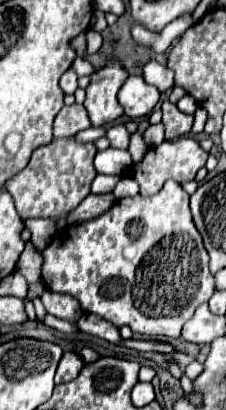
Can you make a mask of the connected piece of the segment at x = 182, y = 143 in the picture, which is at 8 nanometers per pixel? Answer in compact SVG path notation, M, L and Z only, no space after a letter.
M179 137L175 141L163 141L157 147L149 147L147 153L143 155L143 159L139 163L131 165L129 175L139 183L139 187L141 187L139 195L149 197L149 195L159 193L161 185L167 179L173 179L179 185L183 185L187 181L193 181L195 175L197 175L197 171L207 163L207 157L209 157L209 153L205 149L201 149L201 145L197 143L197 139L193 139L193 137Z

